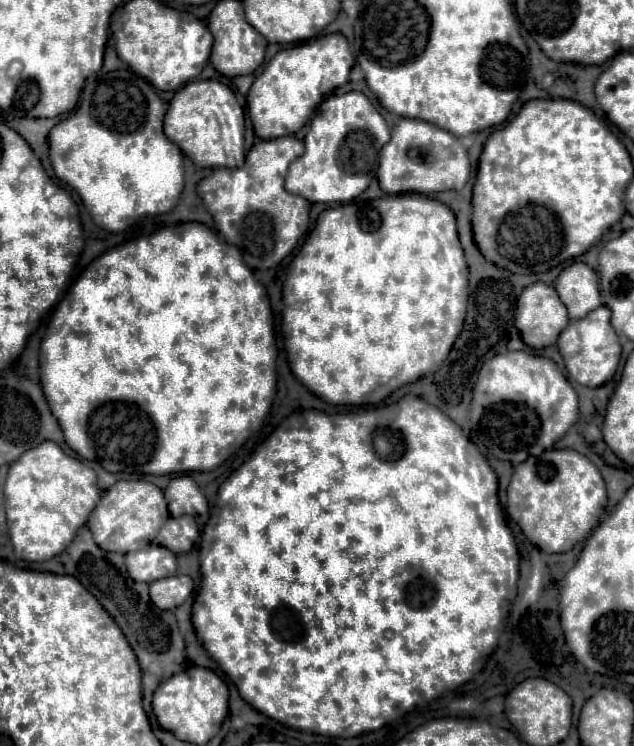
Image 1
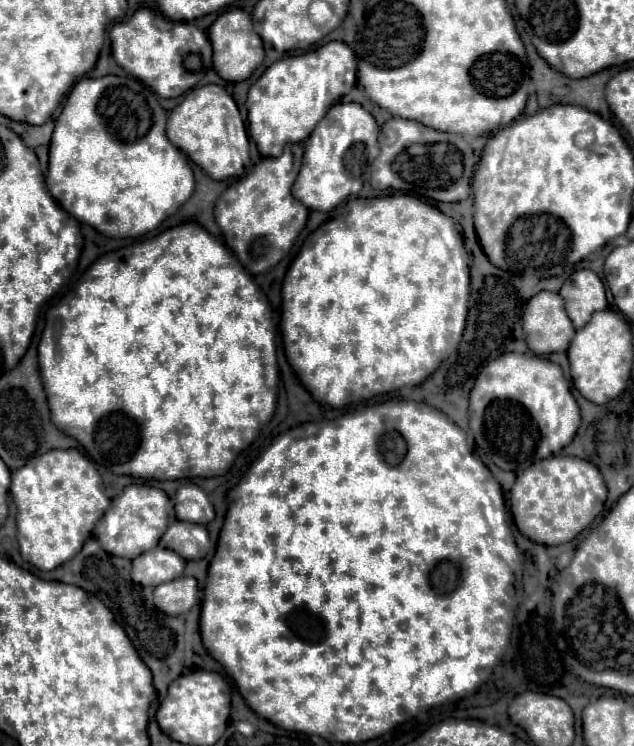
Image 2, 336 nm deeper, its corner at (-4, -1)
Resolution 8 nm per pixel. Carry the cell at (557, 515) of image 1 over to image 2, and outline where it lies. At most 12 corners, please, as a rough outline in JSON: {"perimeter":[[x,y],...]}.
{"perimeter":[[550,456],[518,474],[510,510],[532,542],[574,540],[604,510],[600,470]]}

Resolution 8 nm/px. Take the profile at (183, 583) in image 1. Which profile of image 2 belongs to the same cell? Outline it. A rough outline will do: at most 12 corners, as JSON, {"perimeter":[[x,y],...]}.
{"perimeter":[[182,576],[154,588],[154,602],[168,616],[198,604],[196,578]]}

